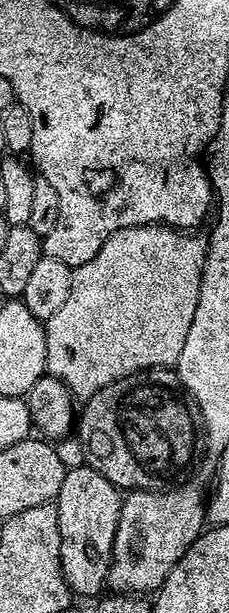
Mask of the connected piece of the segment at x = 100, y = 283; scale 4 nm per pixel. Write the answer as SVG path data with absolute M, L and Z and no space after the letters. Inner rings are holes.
M158 223L118 229L118 233L111 235L102 245L102 249L98 249L98 253L94 253L94 257L90 257L90 261L86 261L86 265L75 268L72 272L72 288L68 298L62 304L62 309L46 321L44 336L46 337L46 357L48 358L47 374L60 379L77 400L87 401L94 393L98 393L98 389L119 379L138 375L141 371L171 368L182 353L182 345L186 345L186 333L190 333L190 321L194 321L194 309L198 309L198 289L202 281L202 269L208 241L203 234L196 234L200 233L185 233L183 230Z

